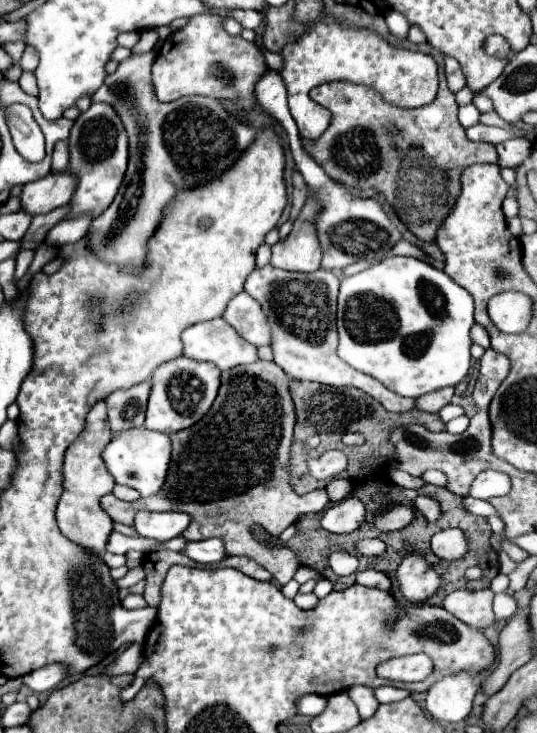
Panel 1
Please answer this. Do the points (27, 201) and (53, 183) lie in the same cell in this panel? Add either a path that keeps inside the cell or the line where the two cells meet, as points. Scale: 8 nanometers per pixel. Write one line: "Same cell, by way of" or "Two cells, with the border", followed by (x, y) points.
Same cell, by way of (38, 197)

